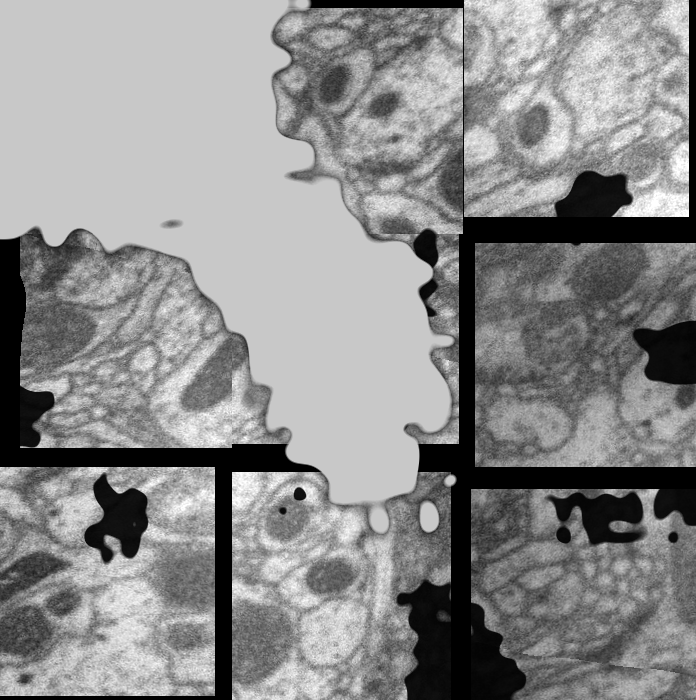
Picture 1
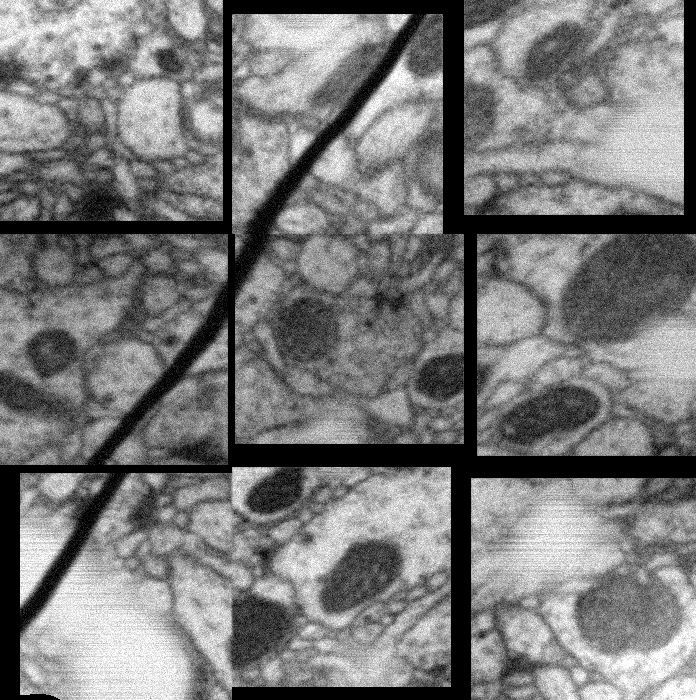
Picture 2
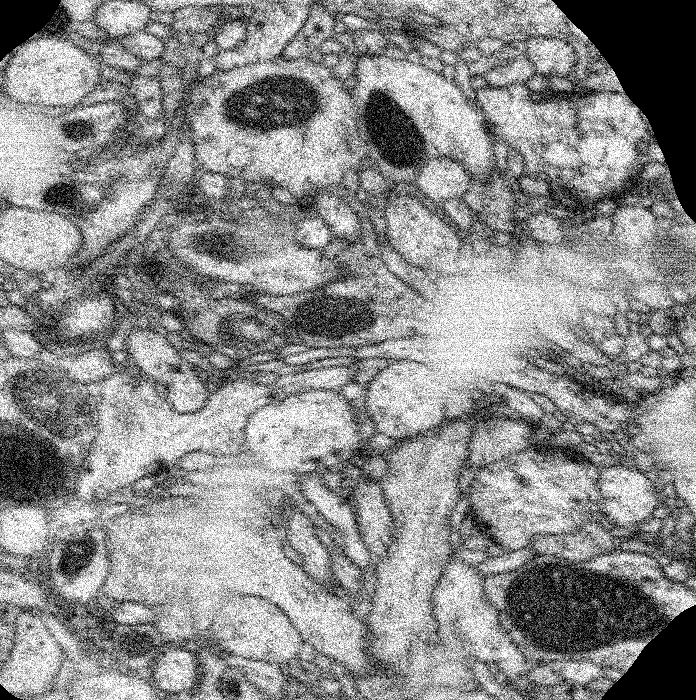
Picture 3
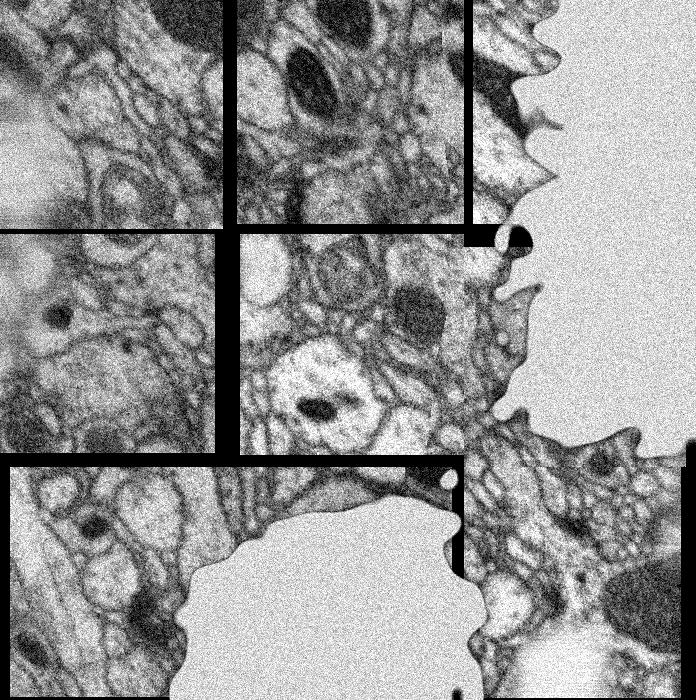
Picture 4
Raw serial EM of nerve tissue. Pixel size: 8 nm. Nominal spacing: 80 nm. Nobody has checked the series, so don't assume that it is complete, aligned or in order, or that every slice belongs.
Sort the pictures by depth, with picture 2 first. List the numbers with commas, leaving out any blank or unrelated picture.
2, 4, 1, 3

